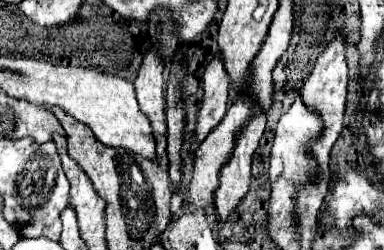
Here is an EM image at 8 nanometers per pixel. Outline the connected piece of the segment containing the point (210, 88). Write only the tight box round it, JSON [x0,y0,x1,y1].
[196,51,230,145]

